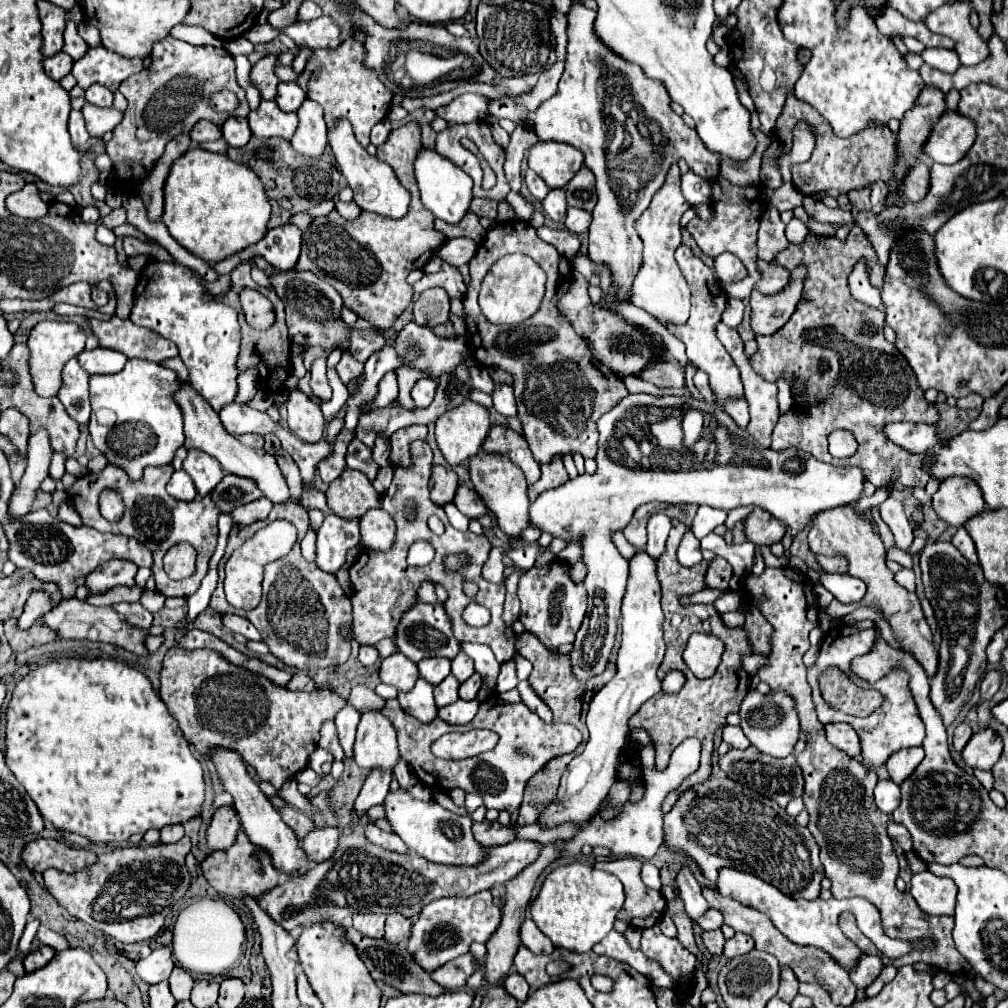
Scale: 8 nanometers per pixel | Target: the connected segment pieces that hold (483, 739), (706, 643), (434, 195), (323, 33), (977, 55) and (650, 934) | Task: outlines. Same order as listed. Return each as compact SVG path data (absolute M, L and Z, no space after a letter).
M469 730L469 732L447 733L433 742L431 750L437 758L461 760L487 752L497 744L497 734L491 730Z
M691 634L687 648L683 652L683 660L697 678L709 678L717 670L723 650L725 644L717 636Z
M423 148L415 160L415 178L421 190L421 200L427 210L431 210L437 218L445 220L447 224L459 224L469 212L471 212L471 200L473 200L473 182L463 170L459 170L455 164L447 162L441 154L435 150Z
M325 14L319 16L317 20L311 22L295 22L291 26L287 26L282 31L289 36L297 46L309 46L311 50L315 48L337 48L343 38L341 38L341 30L339 26L327 18Z
M967 2L943 6L925 18L931 32L949 36L955 42L955 52L963 66L973 66L989 58L989 46L969 22L971 8Z
M651 926L643 930L641 936L641 952L649 958L655 958L661 962L661 966L675 978L679 980L683 974L693 980L695 974L695 954L691 954L679 940L667 938L659 926Z

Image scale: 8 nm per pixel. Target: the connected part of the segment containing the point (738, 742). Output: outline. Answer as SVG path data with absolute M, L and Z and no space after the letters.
M725 726L723 728L723 742L727 742L731 748L747 748L751 742L747 742L747 736L743 734L743 730L739 726Z

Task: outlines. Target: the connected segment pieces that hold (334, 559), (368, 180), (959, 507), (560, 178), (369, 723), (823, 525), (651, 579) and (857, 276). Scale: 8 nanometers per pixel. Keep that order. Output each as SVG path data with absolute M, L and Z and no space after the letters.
M327 514L321 528L317 530L317 560L319 570L327 574L337 574L345 564L347 550L359 544L359 518L339 518Z
M339 122L339 126L335 126L335 130L329 132L329 146L333 148L337 164L355 194L353 200L363 210L371 210L371 212L377 212L377 214L389 216L389 218L403 218L407 214L411 194L407 192L407 188L401 186L399 178L395 176L395 172L389 164L381 162L377 156L367 154L367 150L363 146L359 146L355 136L351 134L349 122Z
M953 476L941 482L939 490L933 494L933 508L947 524L963 526L967 518L985 508L985 500L979 486L971 478Z
M539 142L529 150L529 168L539 174L549 188L563 188L583 166L583 154L563 142Z
M367 710L361 714L355 738L355 762L361 768L373 770L375 766L393 770L399 760L397 732L381 710Z
M845 504L845 506L823 510L823 512L815 514L813 520L811 520L809 548L811 548L813 554L827 554L827 556L847 554L849 574L859 576L867 584L867 596L863 598L863 602L842 604L837 599L833 599L827 608L820 607L819 610L827 613L831 620L843 620L849 612L853 612L859 606L881 608L885 618L889 620L889 624L893 628L899 644L903 648L911 650L913 656L917 658L917 662L925 668L927 676L933 678L935 670L937 670L937 664L939 664L939 654L937 654L935 644L933 644L931 628L925 622L925 616L923 616L923 610L921 610L921 604L919 604L917 596L913 592L903 590L893 580L893 572L885 566L885 548L883 548L883 542L881 542L879 534L875 534L875 528L873 528L871 520L865 514L859 514L855 510L855 504Z
M633 556L629 560L629 564L631 564L631 572L629 572L629 580L627 580L627 592L623 598L623 614L621 614L623 636L621 636L621 648L619 648L619 658L617 658L617 674L611 682L607 682L593 696L593 700L589 704L589 712L587 712L589 742L585 746L585 752L575 756L571 760L571 764L567 766L567 770L561 778L557 796L539 812L541 828L557 828L565 822L581 824L581 822L591 820L591 816L595 816L599 812L599 806L605 800L605 796L609 794L609 788L617 782L619 754L625 748L625 744L629 742L627 720L639 710L639 706L643 702L647 702L651 696L661 692L661 680L657 678L657 668L665 654L665 640L663 640L663 612L661 612L661 604L659 604L661 588L659 588L659 580L657 580L657 572L655 572L655 560L651 556Z
M857 264L855 270L851 272L849 288L851 288L853 298L863 302L865 306L871 306L871 308L879 308L881 306L881 292L869 284L867 270L861 268L861 264Z

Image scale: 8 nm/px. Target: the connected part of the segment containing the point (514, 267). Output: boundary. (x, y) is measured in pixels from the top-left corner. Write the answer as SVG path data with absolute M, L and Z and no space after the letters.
M511 254L503 256L493 264L493 268L487 272L481 292L479 292L479 306L481 312L489 318L493 324L519 324L531 318L539 308L545 294L545 272L543 268L525 254Z

